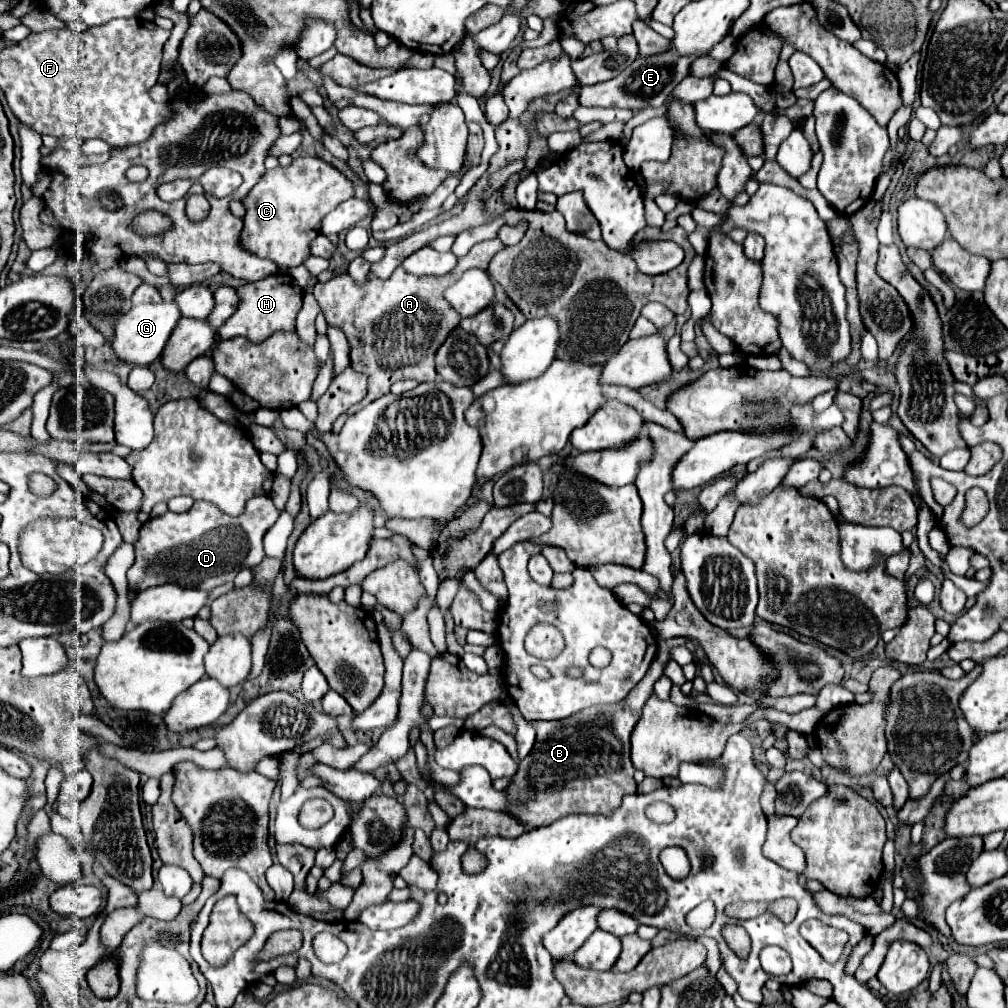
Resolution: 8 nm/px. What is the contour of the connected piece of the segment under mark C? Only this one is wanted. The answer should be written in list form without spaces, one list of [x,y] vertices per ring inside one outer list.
[[[298,157],[292,161],[290,167],[278,167],[274,171],[268,171],[260,183],[256,183],[248,197],[242,201],[246,207],[244,215],[244,229],[242,229],[242,245],[250,249],[252,253],[260,257],[272,259],[276,265],[296,267],[310,255],[310,241],[320,233],[320,223],[326,213],[336,209],[342,201],[350,199],[354,195],[352,183],[332,165],[324,163],[316,157]]]

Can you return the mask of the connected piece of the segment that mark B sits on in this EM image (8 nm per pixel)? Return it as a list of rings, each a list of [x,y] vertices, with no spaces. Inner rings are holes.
[[[672,637],[672,639],[666,639],[666,641],[660,641],[658,643],[658,653],[656,653],[656,657],[654,657],[654,661],[650,663],[650,667],[648,667],[648,671],[646,671],[646,675],[644,675],[644,679],[630,691],[630,695],[624,699],[624,701],[620,701],[620,703],[616,703],[616,705],[602,705],[602,707],[590,707],[590,709],[584,709],[584,713],[576,713],[576,717],[568,717],[568,719],[564,719],[564,721],[532,721],[532,725],[534,725],[534,729],[538,731],[538,735],[536,735],[536,745],[534,745],[534,749],[532,749],[532,753],[528,753],[528,757],[524,757],[522,761],[520,761],[520,767],[518,767],[518,773],[514,775],[514,781],[512,781],[512,785],[506,789],[508,791],[508,795],[512,797],[512,809],[510,809],[510,813],[512,815],[516,815],[520,821],[524,821],[526,825],[532,825],[532,827],[540,827],[540,825],[550,825],[552,821],[556,821],[556,819],[560,819],[560,817],[564,817],[564,815],[570,815],[570,813],[590,813],[590,815],[608,815],[608,813],[612,813],[612,809],[616,809],[616,807],[620,807],[620,801],[622,801],[622,797],[624,795],[628,795],[628,793],[636,793],[636,781],[634,781],[634,767],[632,767],[632,761],[630,761],[630,733],[632,733],[632,729],[634,729],[634,725],[636,725],[636,721],[640,719],[640,709],[644,707],[644,703],[648,701],[648,697],[652,695],[652,685],[660,679],[660,675],[664,673],[664,667],[666,667],[666,663],[672,659],[672,647],[680,647],[680,645],[686,645],[690,639],[688,637]]]

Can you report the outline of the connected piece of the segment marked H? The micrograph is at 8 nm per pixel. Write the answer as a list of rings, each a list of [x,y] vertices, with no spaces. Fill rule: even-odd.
[[[286,273],[244,283],[238,287],[238,297],[240,297],[240,305],[236,313],[220,327],[220,339],[232,339],[236,335],[244,335],[252,343],[260,343],[266,337],[270,337],[272,331],[294,329],[296,315],[302,307],[302,293],[298,293],[298,285]]]

